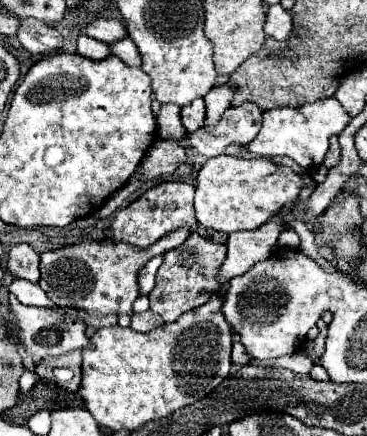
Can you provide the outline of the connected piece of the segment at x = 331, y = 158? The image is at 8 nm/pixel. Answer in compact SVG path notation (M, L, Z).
M333 135L329 140L329 149L326 153L323 164L328 168L333 168L340 163L341 148L339 145L338 136Z

